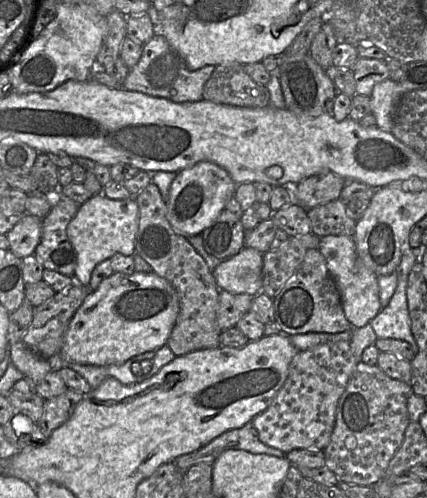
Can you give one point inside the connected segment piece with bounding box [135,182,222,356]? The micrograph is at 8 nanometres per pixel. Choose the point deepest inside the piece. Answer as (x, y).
(171, 256)

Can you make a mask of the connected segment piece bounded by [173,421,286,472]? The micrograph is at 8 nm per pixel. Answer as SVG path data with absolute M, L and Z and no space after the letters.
M252 422L243 427L228 430L214 438L205 446L177 457L173 463L184 472L197 463L212 463L226 450L243 449L254 454L268 454L276 457L286 455L282 450L270 447L263 443Z

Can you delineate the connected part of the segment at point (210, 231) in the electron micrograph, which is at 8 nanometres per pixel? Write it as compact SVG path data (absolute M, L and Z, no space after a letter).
M225 209L201 235L206 252L220 260L235 256L245 247L246 230L241 220Z

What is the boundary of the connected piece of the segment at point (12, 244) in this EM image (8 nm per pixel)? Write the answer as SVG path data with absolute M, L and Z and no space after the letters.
M23 215L21 220L6 236L9 250L19 258L33 255L42 235L42 219L37 216Z

